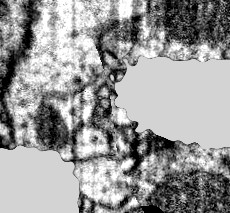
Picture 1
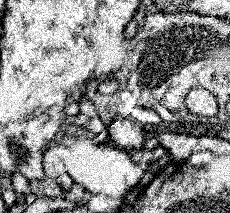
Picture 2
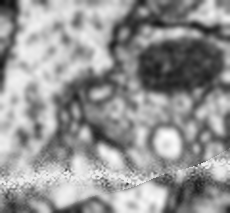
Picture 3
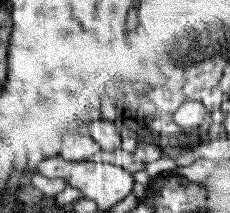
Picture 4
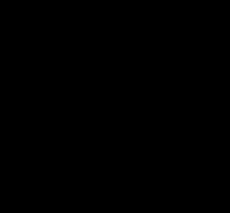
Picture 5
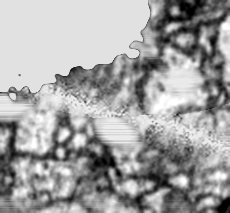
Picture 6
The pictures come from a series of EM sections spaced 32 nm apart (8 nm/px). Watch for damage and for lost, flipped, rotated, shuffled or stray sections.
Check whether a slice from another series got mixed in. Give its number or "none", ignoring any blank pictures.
6

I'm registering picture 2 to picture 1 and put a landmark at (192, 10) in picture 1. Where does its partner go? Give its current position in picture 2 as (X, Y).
(164, 61)

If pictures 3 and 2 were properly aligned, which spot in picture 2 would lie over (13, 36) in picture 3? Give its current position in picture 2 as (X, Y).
(4, 21)

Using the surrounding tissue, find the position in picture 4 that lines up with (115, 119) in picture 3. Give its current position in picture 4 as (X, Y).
(145, 103)

